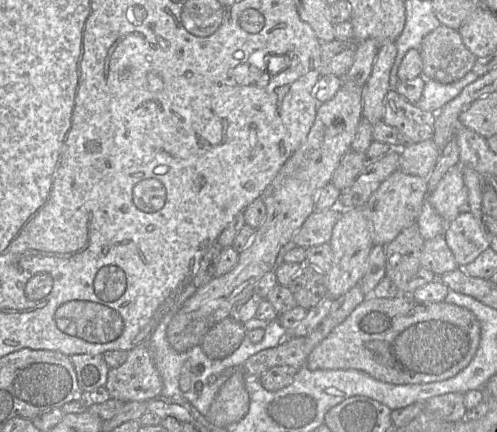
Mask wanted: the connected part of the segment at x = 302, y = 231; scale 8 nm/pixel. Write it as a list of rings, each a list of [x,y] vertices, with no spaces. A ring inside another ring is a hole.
[[[329,209],[322,212],[314,211],[293,236],[291,242],[296,247],[301,248],[329,244],[333,228],[340,215],[341,210],[339,209]]]

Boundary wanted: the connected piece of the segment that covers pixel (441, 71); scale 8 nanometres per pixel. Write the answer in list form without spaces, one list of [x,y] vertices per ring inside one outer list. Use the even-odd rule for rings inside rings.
[[[442,24],[423,38],[418,51],[423,63],[421,76],[442,84],[463,78],[476,61],[459,32]]]

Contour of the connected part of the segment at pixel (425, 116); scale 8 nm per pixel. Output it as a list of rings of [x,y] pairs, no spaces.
[[[390,90],[384,99],[383,122],[397,128],[404,136],[406,144],[431,139],[435,117],[436,114],[409,103],[396,90]]]

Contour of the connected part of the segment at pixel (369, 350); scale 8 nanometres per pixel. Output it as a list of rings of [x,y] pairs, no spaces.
[[[398,295],[391,299],[376,299],[369,296],[351,315],[337,326],[321,343],[310,353],[305,367],[309,370],[355,369],[367,373],[371,377],[390,384],[417,384],[442,381],[458,374],[468,366],[479,347],[481,339],[481,326],[475,315],[468,309],[447,302],[418,302],[410,295]]]

